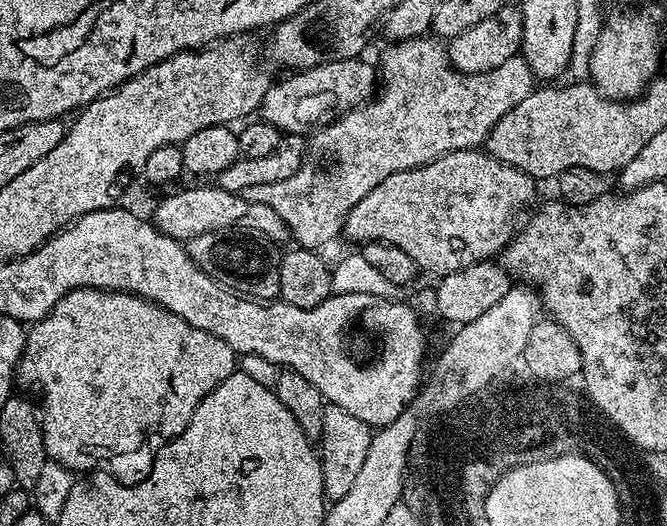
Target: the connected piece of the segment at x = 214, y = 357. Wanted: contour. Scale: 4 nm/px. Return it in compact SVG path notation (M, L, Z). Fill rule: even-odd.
M79 288L62 297L54 306L50 315L35 321L27 329L24 338L24 353L20 359L18 376L21 381L40 388L42 404L42 423L44 425L44 445L48 451L49 460L57 460L63 468L69 468L73 474L87 474L89 472L108 472L122 484L137 484L150 474L152 457L163 444L180 436L182 430L190 422L196 407L203 402L206 394L210 394L230 374L237 371L238 354L222 338L214 338L214 334L206 334L206 330L198 330L198 326L190 326L178 314L158 306L153 300L144 300L133 292L108 292L104 288Z

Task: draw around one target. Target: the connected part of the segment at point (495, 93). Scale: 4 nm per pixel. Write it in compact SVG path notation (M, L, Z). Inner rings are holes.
M422 35L414 40L389 43L384 57L378 60L378 72L383 80L378 95L360 108L352 109L345 116L339 116L311 133L310 140L320 144L324 151L324 164L306 162L298 174L286 178L286 182L250 186L250 190L243 192L249 202L262 202L262 206L270 206L270 210L286 222L289 237L299 247L320 250L323 244L330 243L335 236L339 237L350 210L354 210L354 206L358 206L358 202L362 202L362 198L366 198L378 182L390 178L390 174L419 168L462 148L479 149L487 141L490 130L494 130L498 118L514 110L522 98L534 91L534 77L523 55L518 54L510 58L510 62L502 62L502 66L489 72L466 74L452 66L448 49L439 39L428 39L427 35Z

